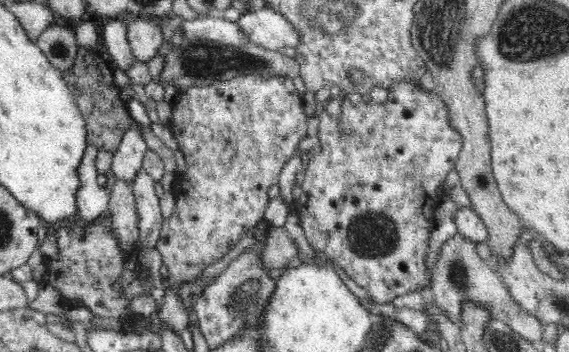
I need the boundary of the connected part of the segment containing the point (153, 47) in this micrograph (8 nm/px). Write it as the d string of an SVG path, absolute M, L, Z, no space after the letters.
M140 16L129 20L128 43L135 61L147 64L158 54L164 42L161 27L162 22L152 17Z

